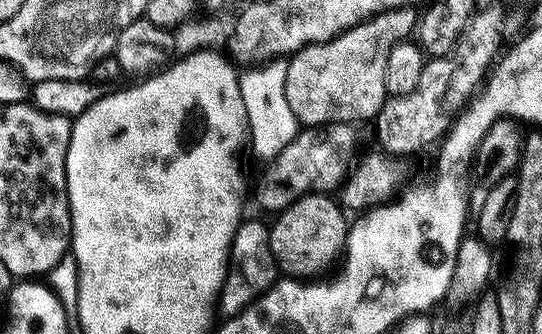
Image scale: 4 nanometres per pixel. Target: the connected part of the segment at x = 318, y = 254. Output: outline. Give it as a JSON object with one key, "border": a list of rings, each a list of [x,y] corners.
{"border":[[[324,193],[304,195],[279,212],[276,224],[271,224],[268,236],[277,268],[285,276],[311,280],[333,258],[341,258],[348,241],[349,220],[344,220],[341,204]]]}

